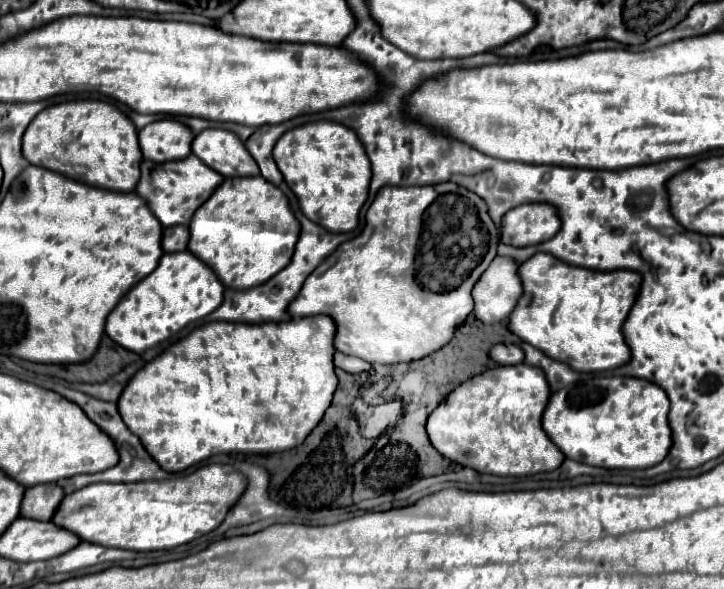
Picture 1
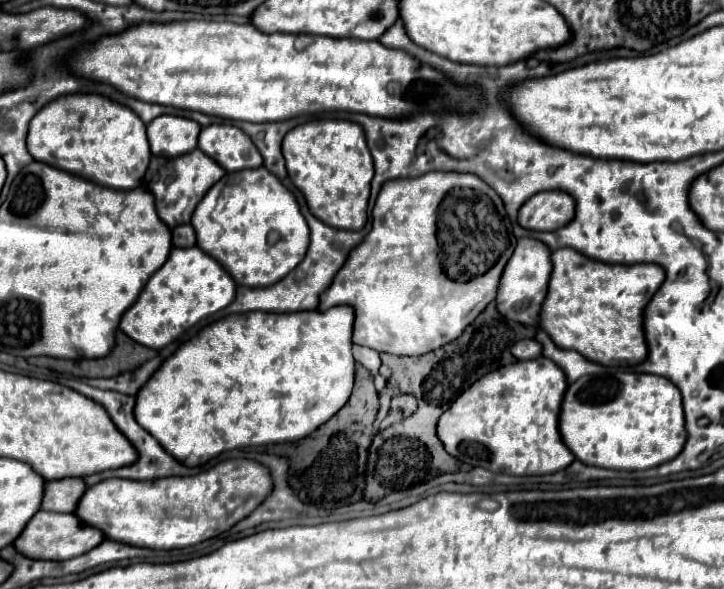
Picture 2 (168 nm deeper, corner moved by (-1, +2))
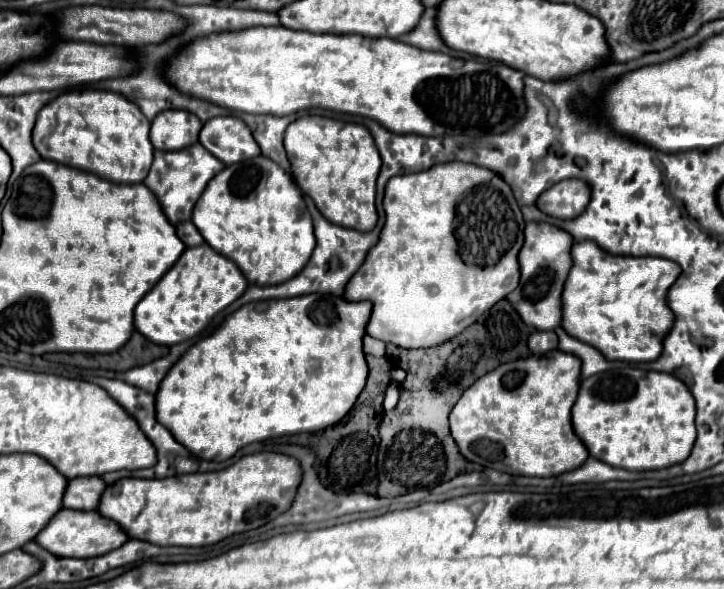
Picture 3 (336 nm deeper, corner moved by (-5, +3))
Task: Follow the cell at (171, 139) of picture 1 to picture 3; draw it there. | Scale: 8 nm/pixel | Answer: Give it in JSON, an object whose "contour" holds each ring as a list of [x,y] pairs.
{"contour":[[[167,110],[151,122],[151,144],[157,150],[183,150],[199,140],[203,124],[197,116]]]}

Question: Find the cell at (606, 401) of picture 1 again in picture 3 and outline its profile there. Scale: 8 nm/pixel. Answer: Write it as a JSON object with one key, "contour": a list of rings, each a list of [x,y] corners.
{"contour":[[[613,368],[581,382],[571,410],[573,430],[589,450],[589,456],[623,470],[661,470],[683,462],[695,444],[695,400],[689,388],[665,372],[647,372],[639,368]]]}

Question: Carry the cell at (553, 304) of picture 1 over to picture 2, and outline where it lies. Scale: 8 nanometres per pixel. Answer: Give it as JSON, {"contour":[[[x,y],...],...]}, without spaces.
{"contour":[[[555,249],[551,255],[553,273],[543,301],[541,323],[555,345],[573,349],[607,367],[629,367],[647,359],[643,331],[645,307],[665,281],[665,269],[655,263],[609,265],[581,255],[575,249]]]}

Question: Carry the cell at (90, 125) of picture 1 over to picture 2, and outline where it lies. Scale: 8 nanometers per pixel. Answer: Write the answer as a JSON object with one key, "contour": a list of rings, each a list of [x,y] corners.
{"contour":[[[97,93],[61,95],[45,105],[29,125],[27,149],[33,159],[57,169],[87,177],[111,189],[135,189],[147,171],[151,151],[145,137],[145,123],[127,109]]]}

